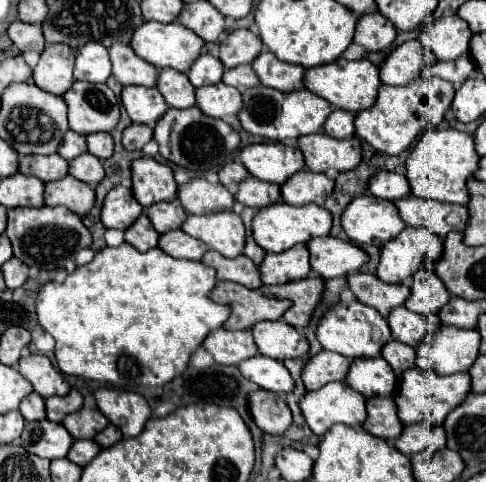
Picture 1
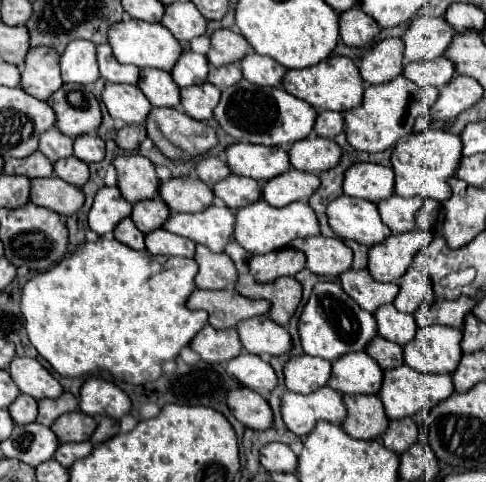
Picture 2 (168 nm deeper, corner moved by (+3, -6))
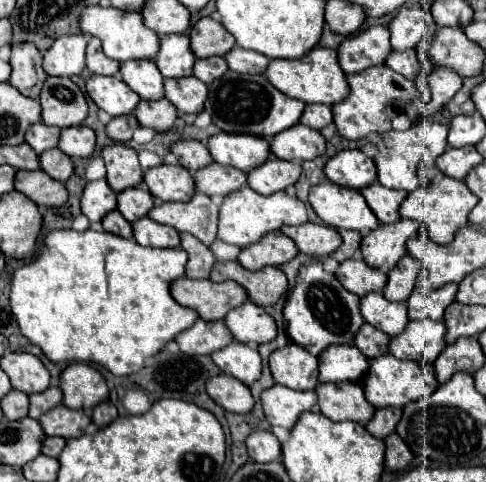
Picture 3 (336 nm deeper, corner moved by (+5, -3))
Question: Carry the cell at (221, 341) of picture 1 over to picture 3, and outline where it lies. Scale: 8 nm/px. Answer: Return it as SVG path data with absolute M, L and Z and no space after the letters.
M200 317L190 329L176 335L176 343L186 355L210 355L230 341L232 333L224 325L224 321L204 321Z

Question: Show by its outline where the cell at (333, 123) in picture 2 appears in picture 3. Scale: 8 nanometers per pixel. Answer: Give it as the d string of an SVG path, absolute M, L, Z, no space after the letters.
M306 105L300 123L312 129L322 129L332 123L332 111L328 105Z

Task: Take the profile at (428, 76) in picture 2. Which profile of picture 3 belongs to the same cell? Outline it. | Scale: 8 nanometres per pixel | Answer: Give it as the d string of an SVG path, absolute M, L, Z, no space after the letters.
M406 49L406 51L392 51L386 57L386 65L390 69L394 69L396 73L404 75L406 79L416 79L416 75L420 73L420 61L414 49Z

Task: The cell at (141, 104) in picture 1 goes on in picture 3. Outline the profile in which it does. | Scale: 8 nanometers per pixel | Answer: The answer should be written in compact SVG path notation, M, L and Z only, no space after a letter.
M92 75L86 81L86 93L112 117L132 113L140 101L140 97L122 79L106 75Z

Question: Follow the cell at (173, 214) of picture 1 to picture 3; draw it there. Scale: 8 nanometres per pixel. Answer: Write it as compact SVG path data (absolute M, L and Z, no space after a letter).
M132 187L132 189L124 189L118 193L118 211L130 223L146 217L146 213L152 207L154 207L154 197L142 187Z

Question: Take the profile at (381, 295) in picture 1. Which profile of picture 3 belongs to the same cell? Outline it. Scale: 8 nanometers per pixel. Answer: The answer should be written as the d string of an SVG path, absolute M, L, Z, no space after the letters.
M348 259L340 263L336 277L348 291L356 293L358 297L366 295L368 291L382 291L386 285L386 273L366 265L364 259Z

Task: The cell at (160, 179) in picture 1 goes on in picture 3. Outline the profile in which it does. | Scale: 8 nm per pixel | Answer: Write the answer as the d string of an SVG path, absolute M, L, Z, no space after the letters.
M120 143L108 145L102 149L102 159L106 163L106 181L116 193L142 183L142 169L134 149Z

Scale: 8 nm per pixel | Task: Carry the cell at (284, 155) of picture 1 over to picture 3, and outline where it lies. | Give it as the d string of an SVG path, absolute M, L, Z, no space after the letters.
M220 131L208 139L208 151L216 163L248 173L270 157L270 143L264 137Z

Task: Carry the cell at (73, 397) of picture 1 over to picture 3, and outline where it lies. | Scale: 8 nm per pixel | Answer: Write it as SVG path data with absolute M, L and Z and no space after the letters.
M50 385L46 391L42 393L32 393L30 395L30 409L28 409L28 417L38 419L40 415L44 415L46 411L50 411L52 407L62 403L62 393L58 385Z

